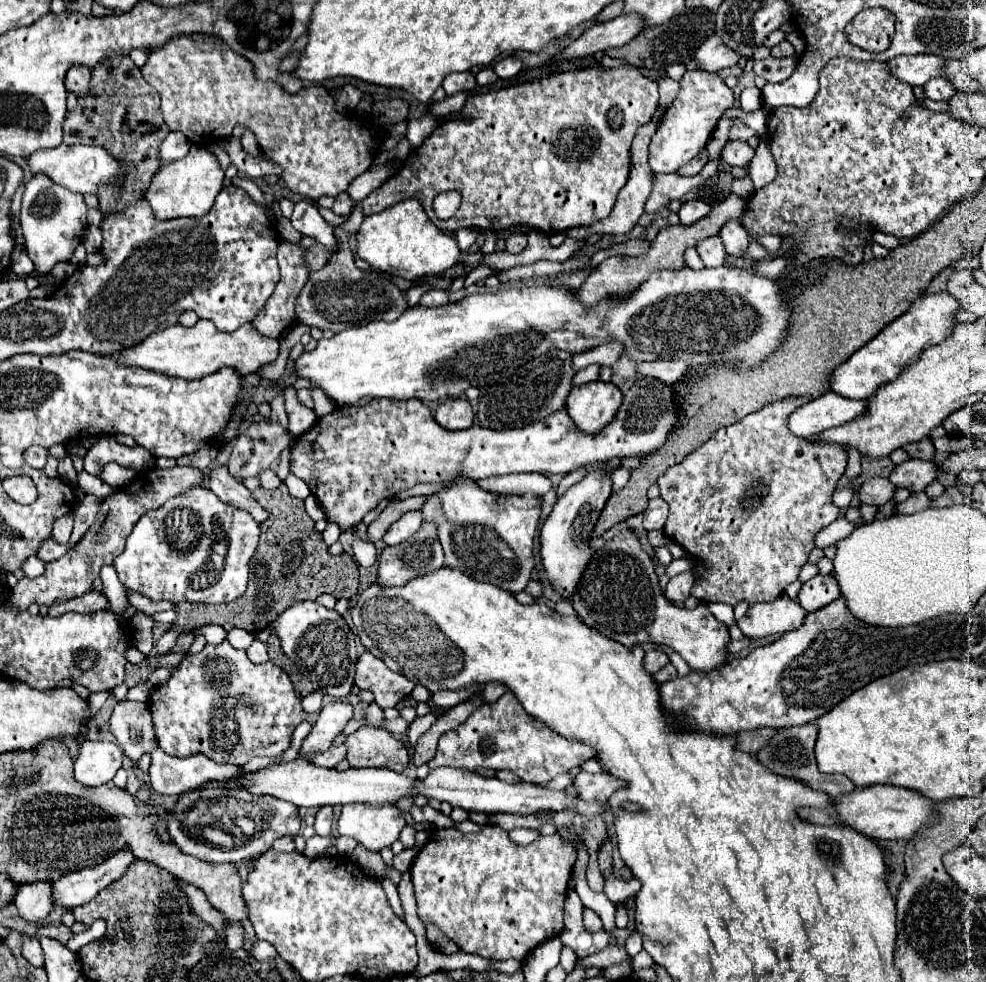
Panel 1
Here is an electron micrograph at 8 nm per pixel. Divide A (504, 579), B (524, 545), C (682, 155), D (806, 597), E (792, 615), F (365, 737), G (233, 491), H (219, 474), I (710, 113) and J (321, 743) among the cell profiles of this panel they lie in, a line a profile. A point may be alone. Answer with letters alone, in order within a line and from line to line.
A B
C I
D
E
F
G H
J

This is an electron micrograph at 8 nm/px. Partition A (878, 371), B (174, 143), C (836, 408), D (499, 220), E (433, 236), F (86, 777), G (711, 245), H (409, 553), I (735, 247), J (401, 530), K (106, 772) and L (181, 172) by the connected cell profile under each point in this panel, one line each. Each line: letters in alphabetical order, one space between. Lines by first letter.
A
B
C
D
E
F K
G
H
I
J
L

